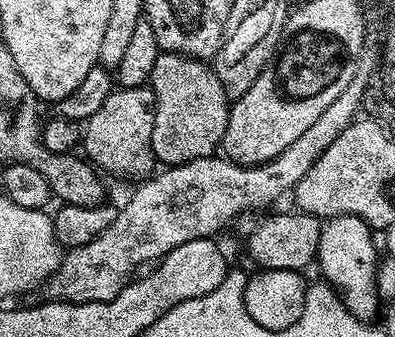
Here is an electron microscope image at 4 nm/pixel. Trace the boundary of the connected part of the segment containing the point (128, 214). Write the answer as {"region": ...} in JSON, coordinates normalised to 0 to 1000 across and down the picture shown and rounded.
{"region":[[[929,172],[911,175],[909,211],[894,220],[894,243],[884,243],[884,255],[863,267],[863,282],[843,300],[843,315],[830,315],[815,332],[813,350],[803,350],[803,362],[792,362],[792,374],[782,374],[782,386],[772,386],[772,398],[752,409],[752,421],[742,421],[709,463],[694,463],[668,487],[633,493],[597,487],[592,475],[577,475],[547,457],[499,469],[489,481],[415,496],[413,513],[405,507],[365,531],[349,549],[354,558],[324,588],[322,608],[301,617],[296,647],[286,647],[286,671],[276,671],[276,682],[246,694],[246,706],[235,706],[233,718],[218,721],[215,730],[190,733],[162,751],[149,798],[114,834],[116,887],[172,890],[180,902],[281,890],[311,858],[316,834],[334,816],[329,807],[339,795],[410,772],[448,730],[468,730],[468,718],[542,703],[547,697],[542,688],[559,685],[582,653],[600,650],[613,629],[625,629],[633,617],[666,617],[673,605],[691,602],[704,582],[716,582],[724,570],[729,579],[747,546],[762,540],[762,528],[772,528],[792,481],[803,481],[803,469],[813,469],[820,445],[911,341],[919,320],[919,282],[942,231],[942,214],[942,184],[929,181]]]}

